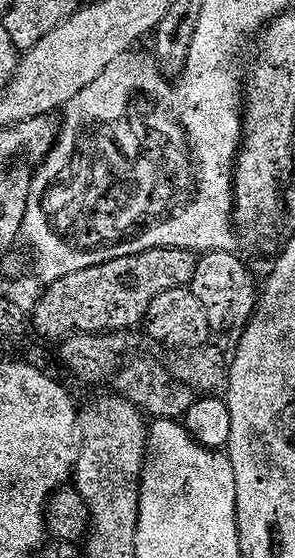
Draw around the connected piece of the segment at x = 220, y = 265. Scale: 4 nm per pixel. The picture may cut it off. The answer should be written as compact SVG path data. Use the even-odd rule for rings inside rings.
M229 250L208 251L198 259L194 275L189 284L189 291L200 300L204 312L208 316L211 331L235 330L241 331L246 323L254 317L260 297L259 283L254 283L252 275L246 271L246 266Z

